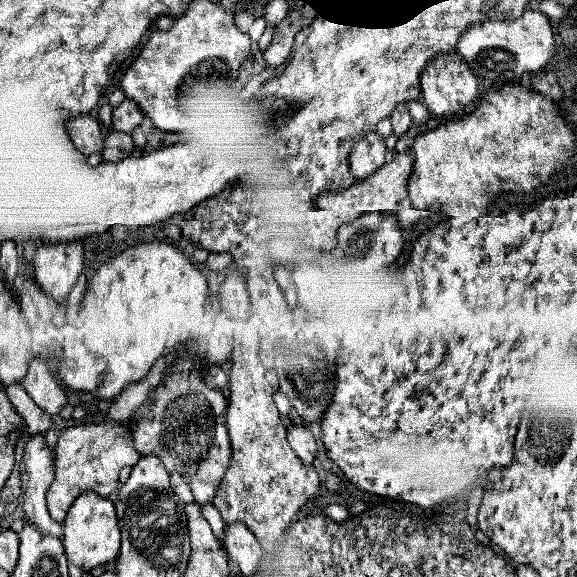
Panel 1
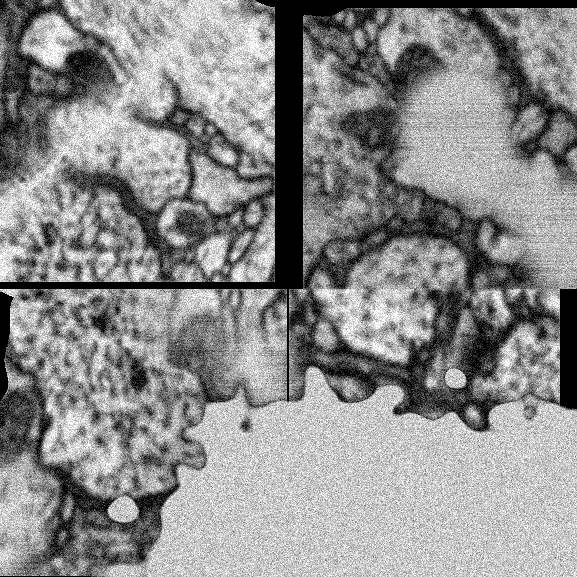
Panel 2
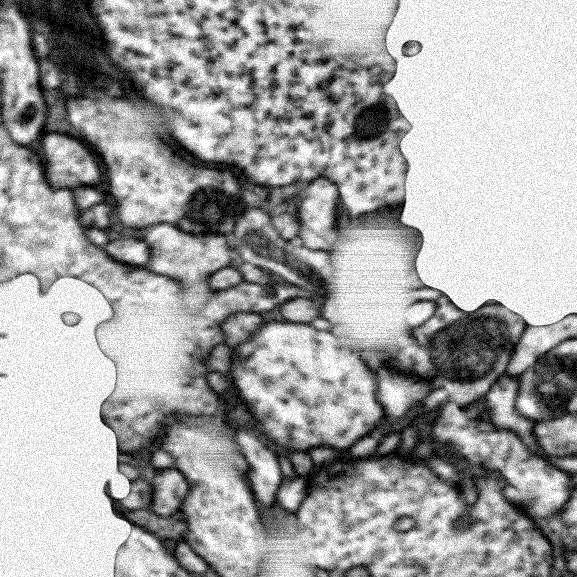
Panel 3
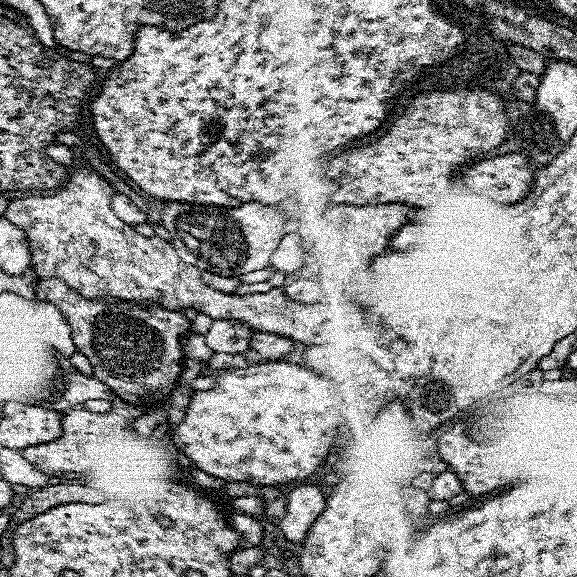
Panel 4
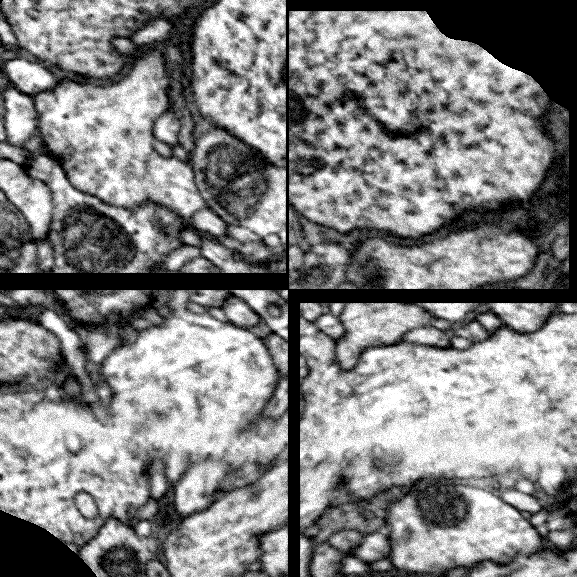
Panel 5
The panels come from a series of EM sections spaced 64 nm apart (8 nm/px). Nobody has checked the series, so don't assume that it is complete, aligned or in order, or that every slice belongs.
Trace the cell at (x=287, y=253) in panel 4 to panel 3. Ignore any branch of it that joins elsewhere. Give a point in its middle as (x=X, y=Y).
(x=287, y=227)

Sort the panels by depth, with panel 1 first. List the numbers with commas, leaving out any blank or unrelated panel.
1, 2, 4, 5, 3

